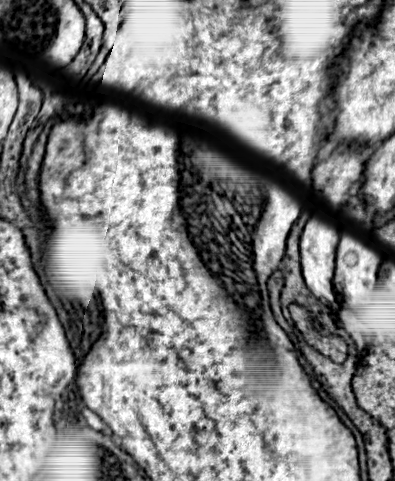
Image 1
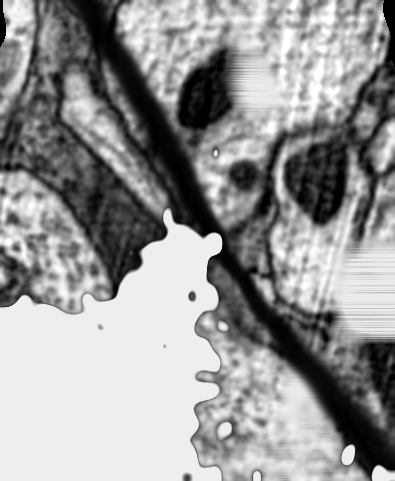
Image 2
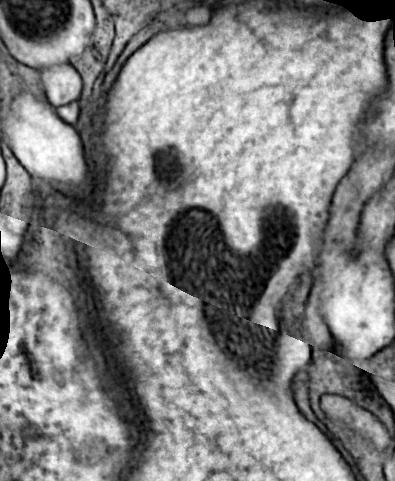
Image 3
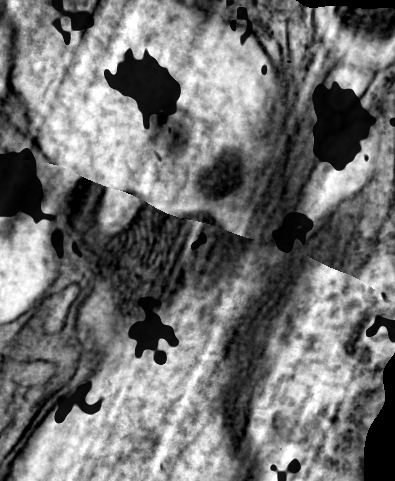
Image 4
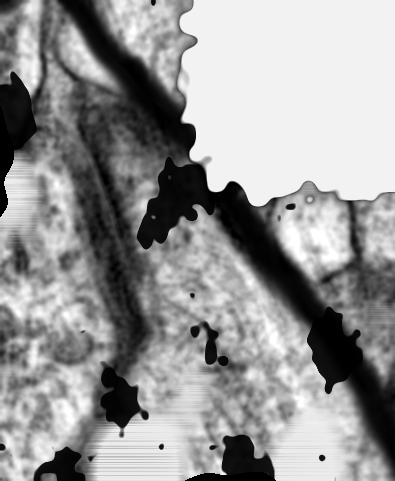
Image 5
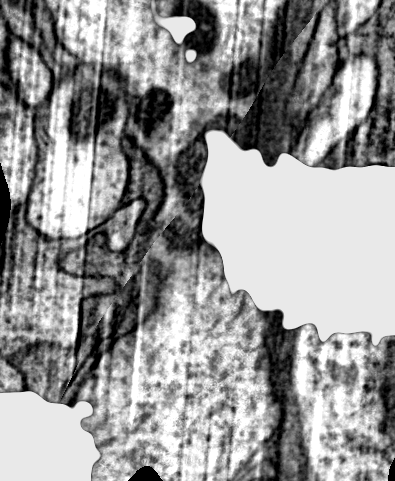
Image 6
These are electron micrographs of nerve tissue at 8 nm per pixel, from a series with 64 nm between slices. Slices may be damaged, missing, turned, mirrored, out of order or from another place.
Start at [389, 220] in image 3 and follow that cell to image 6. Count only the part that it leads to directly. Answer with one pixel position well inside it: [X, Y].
[34, 83]

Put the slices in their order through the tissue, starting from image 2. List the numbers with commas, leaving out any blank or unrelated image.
2, 6, 4, 5, 3, 1

